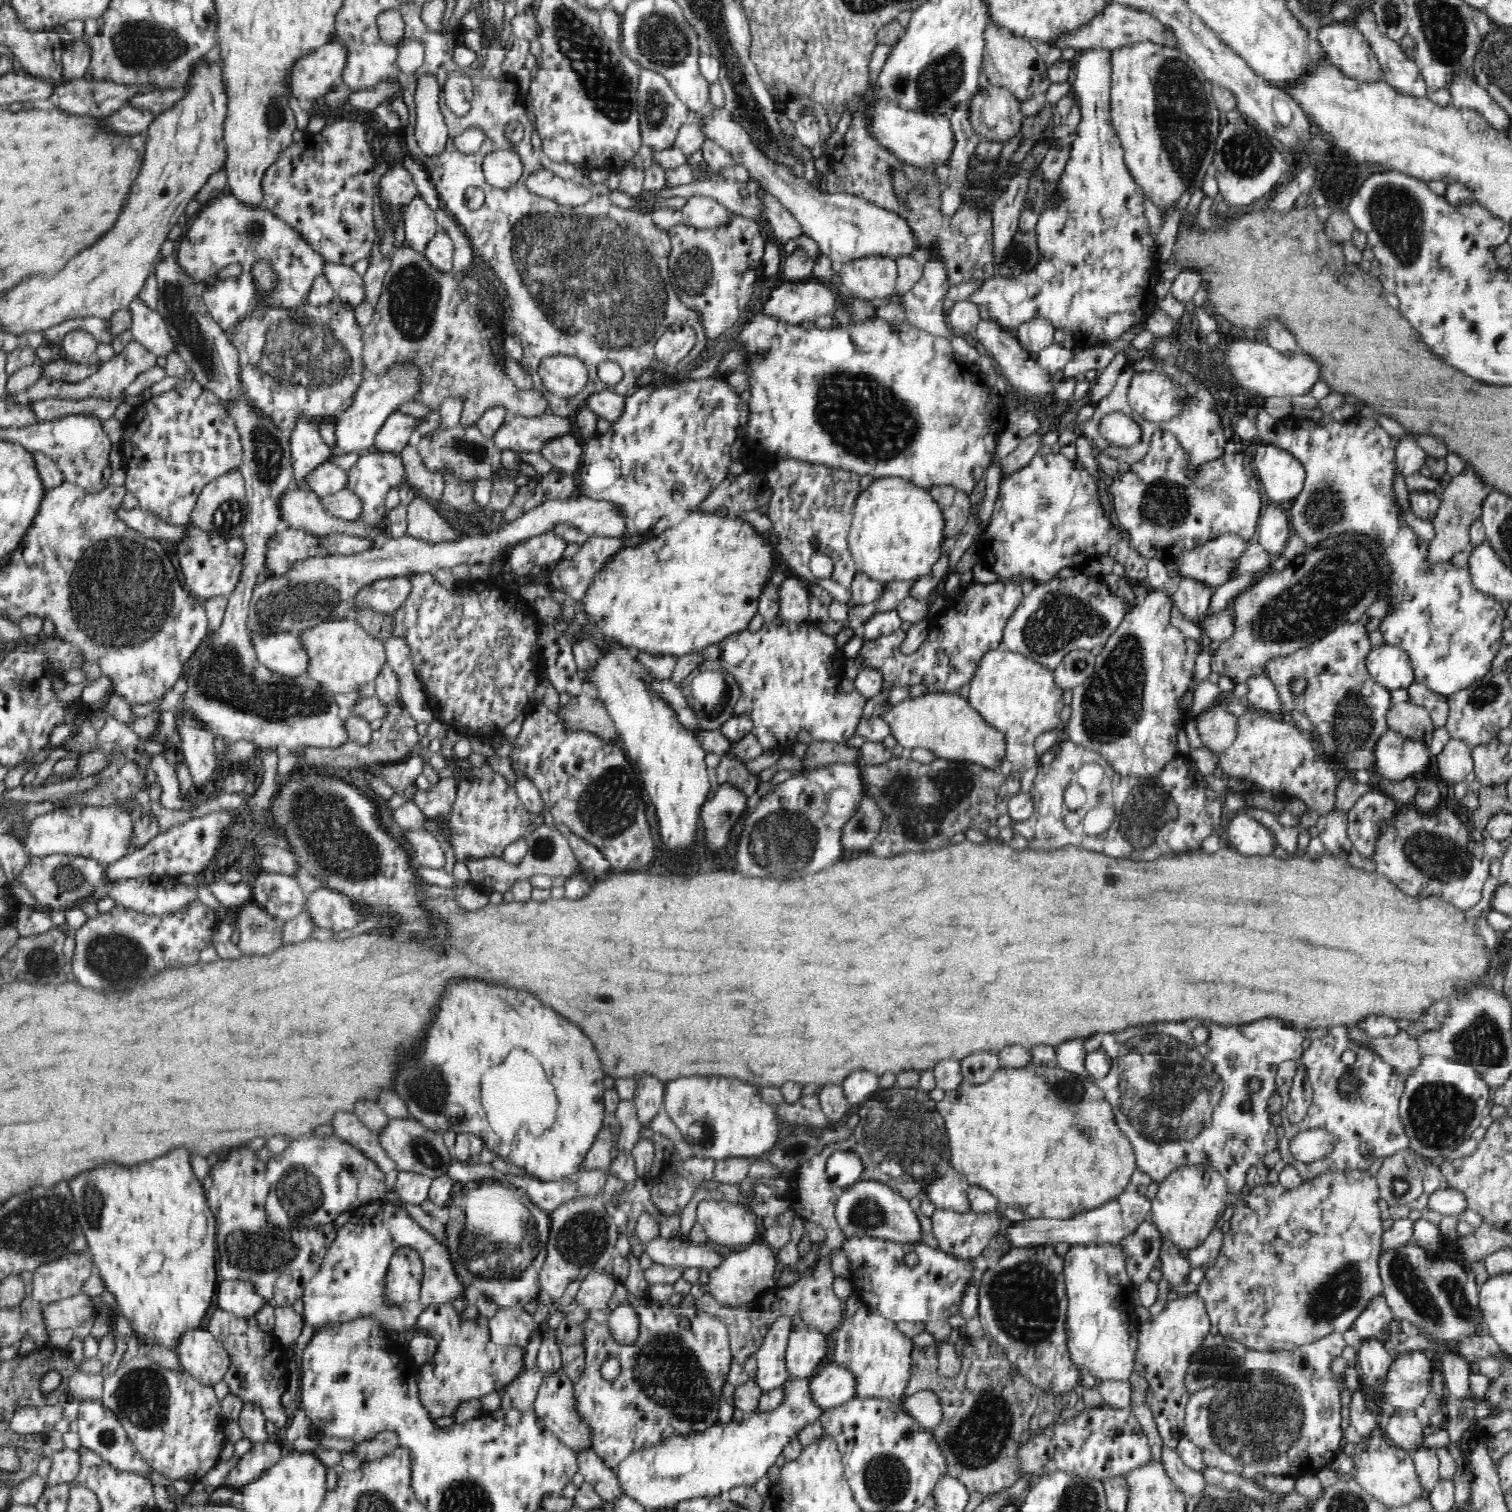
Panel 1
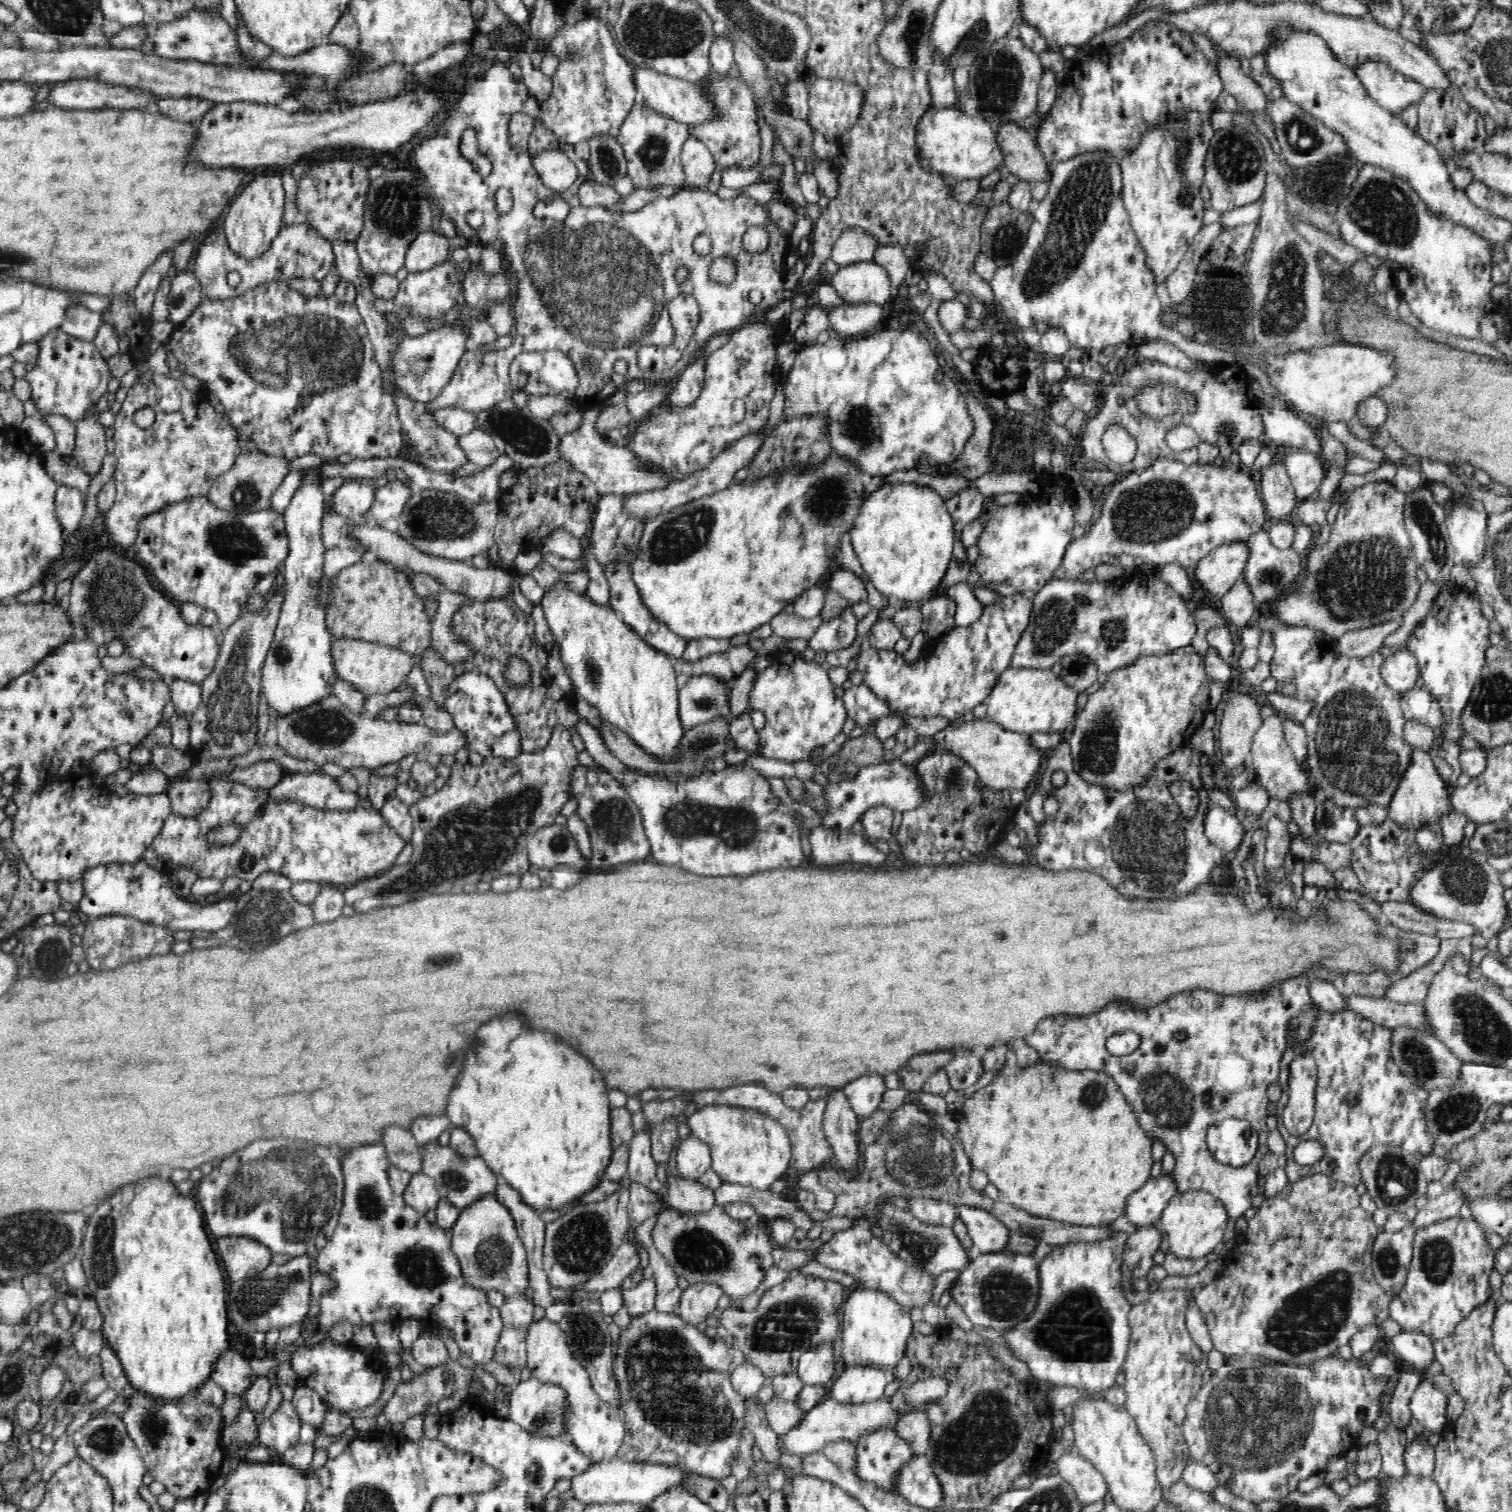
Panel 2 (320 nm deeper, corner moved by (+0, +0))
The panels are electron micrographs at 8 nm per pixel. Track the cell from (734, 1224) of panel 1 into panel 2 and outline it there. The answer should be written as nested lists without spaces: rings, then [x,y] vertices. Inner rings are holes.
[[[680,1175],[666,1178],[668,1197],[666,1205],[680,1213],[706,1215],[716,1206],[712,1189],[704,1187],[698,1180],[684,1179]]]

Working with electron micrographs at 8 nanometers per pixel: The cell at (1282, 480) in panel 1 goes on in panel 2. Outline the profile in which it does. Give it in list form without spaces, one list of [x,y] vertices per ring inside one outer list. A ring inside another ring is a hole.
[[[1302,449],[1288,450],[1277,458],[1277,462],[1286,471],[1299,501],[1318,493],[1326,471],[1322,470],[1320,460],[1313,454]]]

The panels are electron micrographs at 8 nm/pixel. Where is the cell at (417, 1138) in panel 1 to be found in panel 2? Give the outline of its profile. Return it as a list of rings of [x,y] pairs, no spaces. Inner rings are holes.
[[[430,1139],[424,1144],[420,1144],[420,1151],[422,1159],[421,1172],[434,1179],[440,1197],[446,1198],[461,1210],[472,1204],[472,1202],[480,1200],[484,1195],[495,1193],[503,1182],[500,1175],[492,1171],[482,1157],[459,1155],[449,1145],[440,1146],[438,1139]]]

